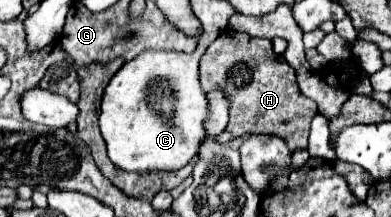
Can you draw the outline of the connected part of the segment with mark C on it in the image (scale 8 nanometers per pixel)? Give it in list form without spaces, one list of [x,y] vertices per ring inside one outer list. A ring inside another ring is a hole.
[[[202,40],[202,46],[198,46],[196,52],[192,52],[192,54],[176,54],[176,52],[148,50],[148,52],[142,52],[138,58],[126,62],[124,68],[114,74],[114,80],[110,80],[110,84],[106,86],[106,92],[104,92],[104,98],[102,98],[102,104],[100,106],[101,113],[98,119],[101,134],[104,136],[106,144],[108,144],[108,158],[112,160],[114,166],[118,166],[118,168],[122,168],[122,170],[126,170],[126,172],[142,172],[142,170],[180,170],[182,166],[186,166],[186,164],[198,154],[198,148],[200,148],[200,144],[202,144],[202,140],[204,140],[204,120],[208,118],[208,112],[210,112],[210,110],[208,110],[208,100],[206,100],[206,96],[204,96],[204,92],[202,92],[202,88],[200,88],[200,80],[198,80],[198,62],[200,62],[200,56],[204,54],[204,46],[208,46],[208,44]],[[162,80],[166,82],[166,86],[168,86],[168,90],[170,90],[170,96],[172,96],[172,110],[170,110],[170,112],[156,112],[156,110],[150,108],[150,94],[154,94],[154,88],[160,86]]]

